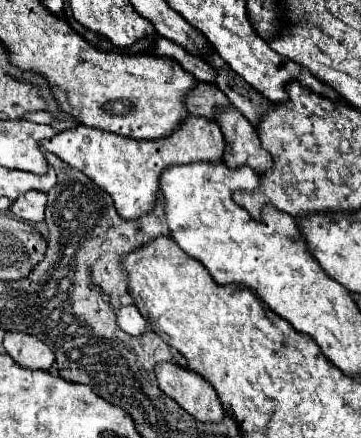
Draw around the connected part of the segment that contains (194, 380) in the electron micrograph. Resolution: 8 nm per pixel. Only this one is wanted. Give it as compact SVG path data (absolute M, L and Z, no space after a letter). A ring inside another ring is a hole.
M161 362L155 366L155 376L161 392L199 422L219 422L223 418L225 412L217 392L197 372L173 362Z

